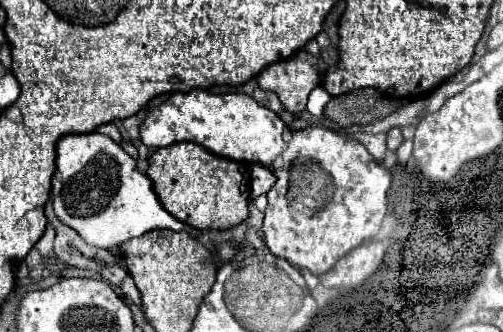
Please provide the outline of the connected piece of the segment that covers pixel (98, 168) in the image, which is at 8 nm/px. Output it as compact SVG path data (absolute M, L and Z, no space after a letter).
M100 132L90 134L68 134L58 140L56 144L56 172L52 176L52 200L54 200L54 214L60 222L74 228L88 244L100 248L116 248L122 242L142 236L154 228L170 228L170 230L186 230L188 234L196 236L196 230L188 224L176 220L158 200L152 180L140 172L138 162L130 158L110 136Z

